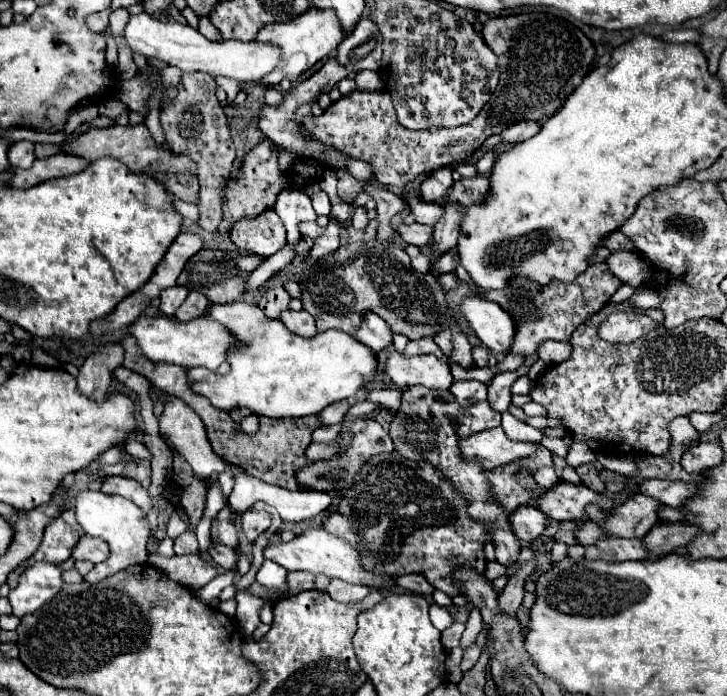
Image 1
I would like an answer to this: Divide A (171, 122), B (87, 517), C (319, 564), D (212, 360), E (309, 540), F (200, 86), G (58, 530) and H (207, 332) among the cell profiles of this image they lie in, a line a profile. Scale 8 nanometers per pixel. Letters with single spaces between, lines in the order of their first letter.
A F
B
C E
D H
G

